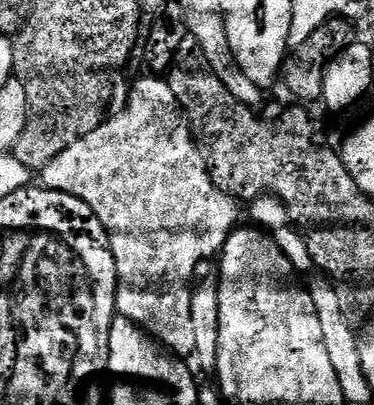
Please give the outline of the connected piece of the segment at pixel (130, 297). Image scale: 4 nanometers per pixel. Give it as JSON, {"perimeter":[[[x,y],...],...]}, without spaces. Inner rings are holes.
{"perimeter":[[[148,77],[139,79],[130,88],[125,103],[117,111],[114,109],[95,132],[87,132],[71,148],[59,152],[39,171],[39,178],[48,190],[62,190],[82,198],[99,216],[109,234],[112,265],[117,265],[116,313],[136,322],[197,372],[201,365],[199,352],[195,352],[195,328],[191,325],[193,273],[204,258],[212,254],[214,257],[233,233],[238,225],[239,202],[213,183],[209,166],[193,137],[193,126],[172,85],[164,77]]]}

